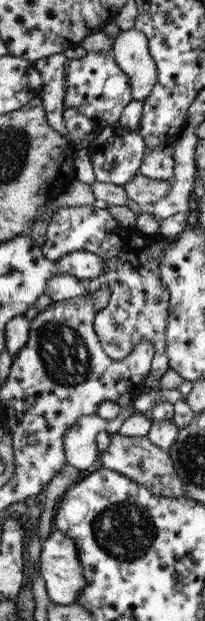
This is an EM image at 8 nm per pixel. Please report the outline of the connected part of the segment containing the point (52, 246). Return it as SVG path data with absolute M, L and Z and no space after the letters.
M93 204L63 207L54 213L46 227L46 240L42 245L45 257L53 263L73 251L89 251L103 257L107 271L101 275L99 283L111 287L111 296L104 313L94 317L98 340L104 352L113 360L125 358L141 338L149 340L155 347L155 353L141 393L159 393L162 389L160 378L170 369L165 338L169 317L169 288L161 280L159 267L167 245L177 236L144 234L136 226L125 227L113 218L108 209L97 209Z

